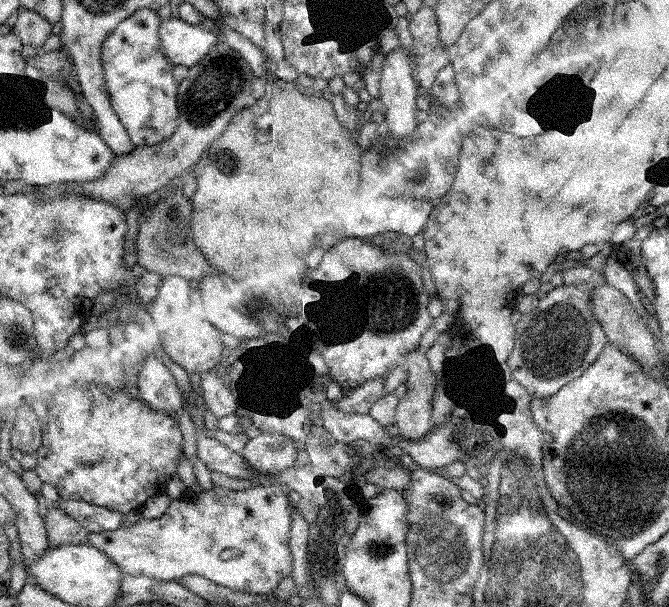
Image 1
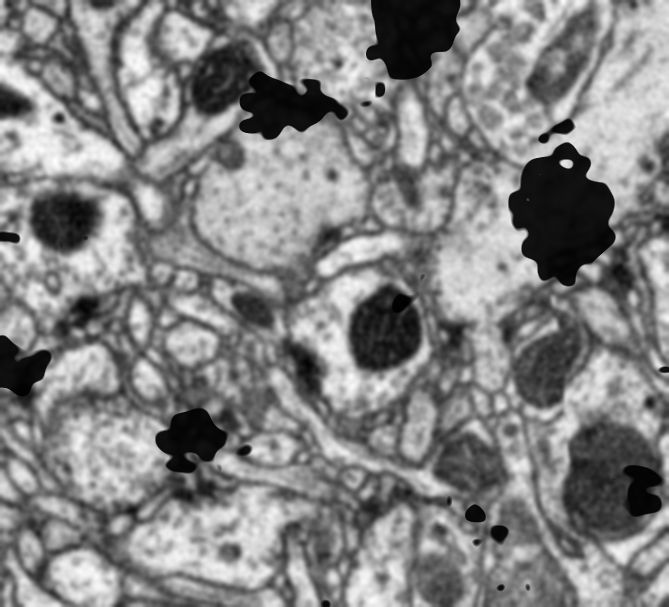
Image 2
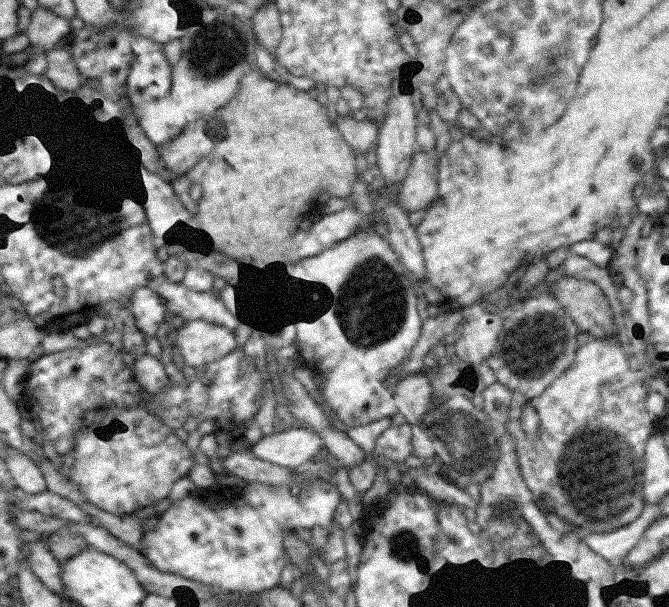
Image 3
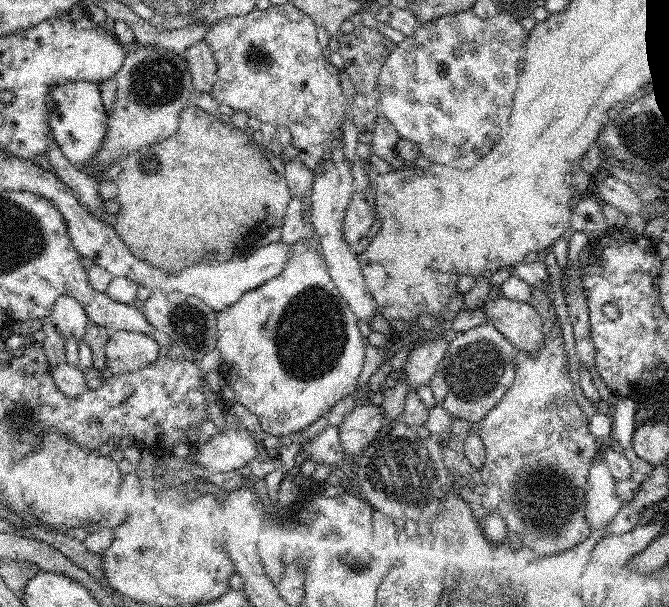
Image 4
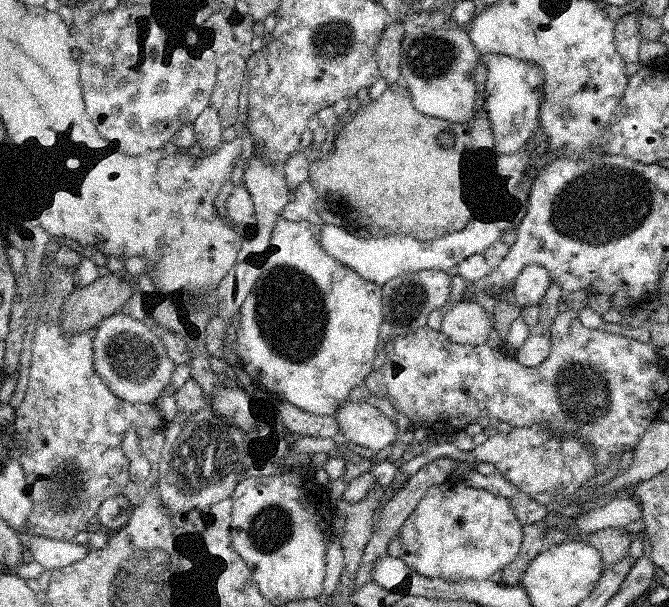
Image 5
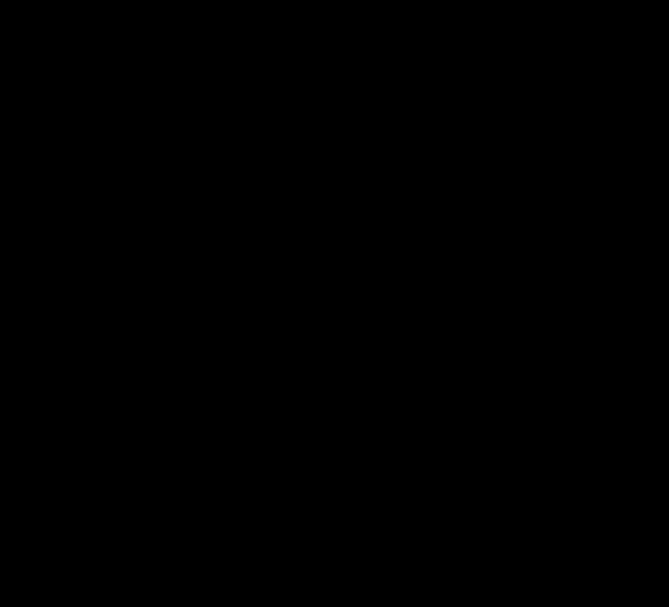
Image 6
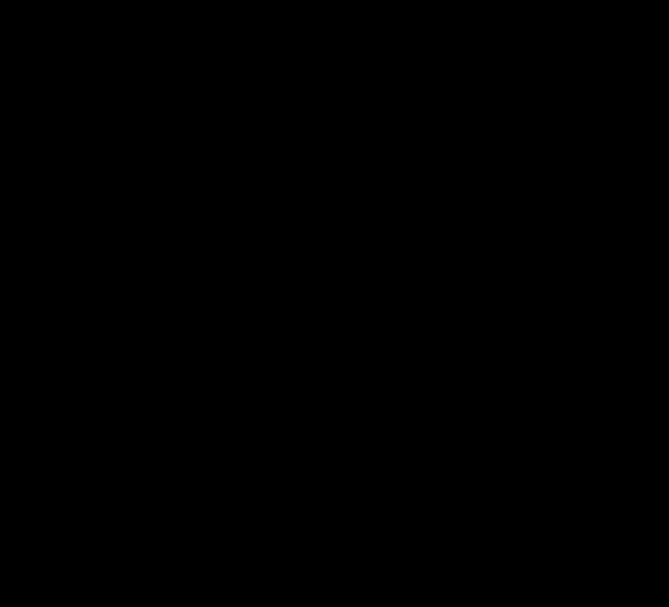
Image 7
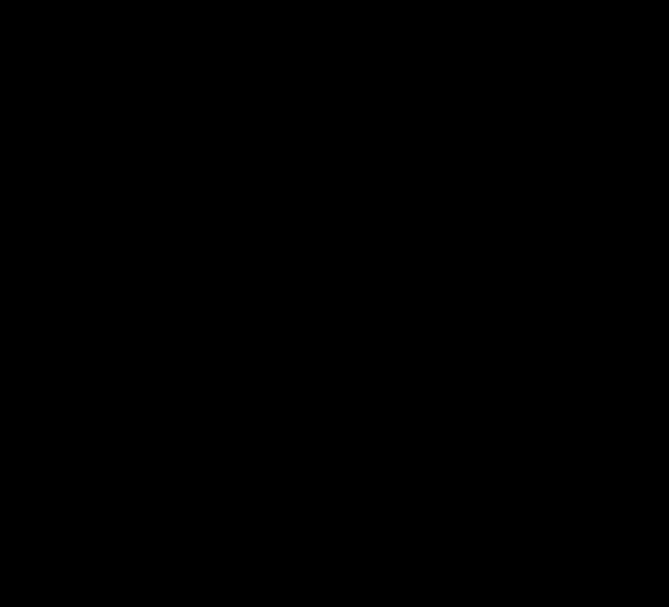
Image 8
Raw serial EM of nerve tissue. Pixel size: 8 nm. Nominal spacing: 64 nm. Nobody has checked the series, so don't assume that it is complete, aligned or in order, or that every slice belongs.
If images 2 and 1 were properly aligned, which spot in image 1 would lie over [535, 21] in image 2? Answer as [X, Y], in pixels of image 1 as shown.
[529, 21]

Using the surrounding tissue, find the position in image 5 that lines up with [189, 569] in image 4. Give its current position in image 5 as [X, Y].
[439, 542]

